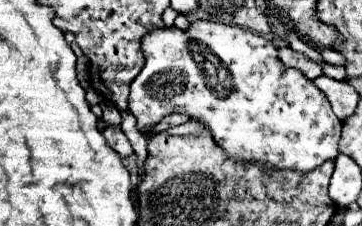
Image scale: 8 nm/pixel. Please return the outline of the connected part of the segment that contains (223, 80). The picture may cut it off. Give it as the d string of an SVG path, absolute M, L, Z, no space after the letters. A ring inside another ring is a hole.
M198 19L190 23L186 31L174 25L152 29L146 37L142 37L142 53L146 63L130 85L128 99L128 109L134 113L142 133L150 131L152 125L170 113L184 113L210 129L218 147L242 165L306 173L338 155L342 121L334 115L330 103L326 103L326 97L312 81L278 59L278 49L266 37L242 27Z

